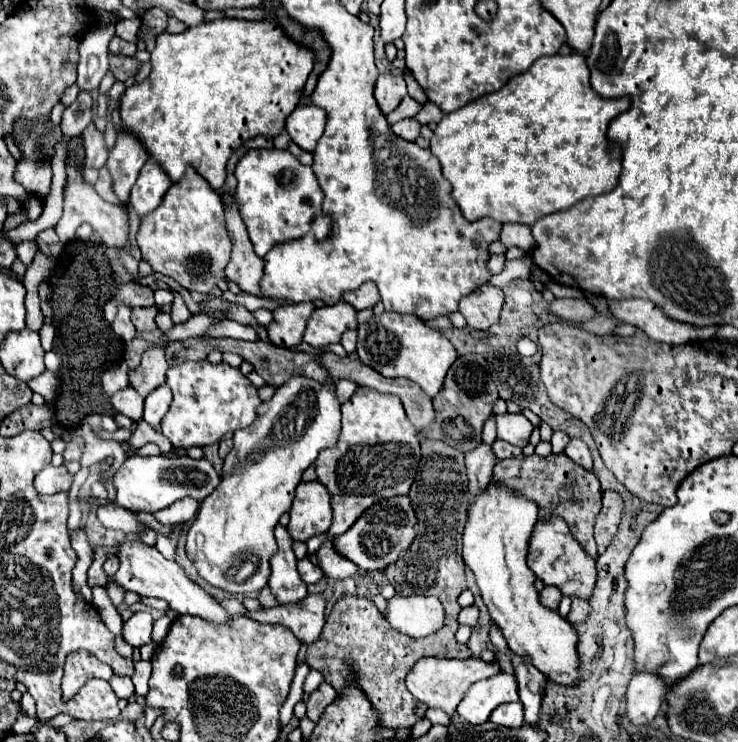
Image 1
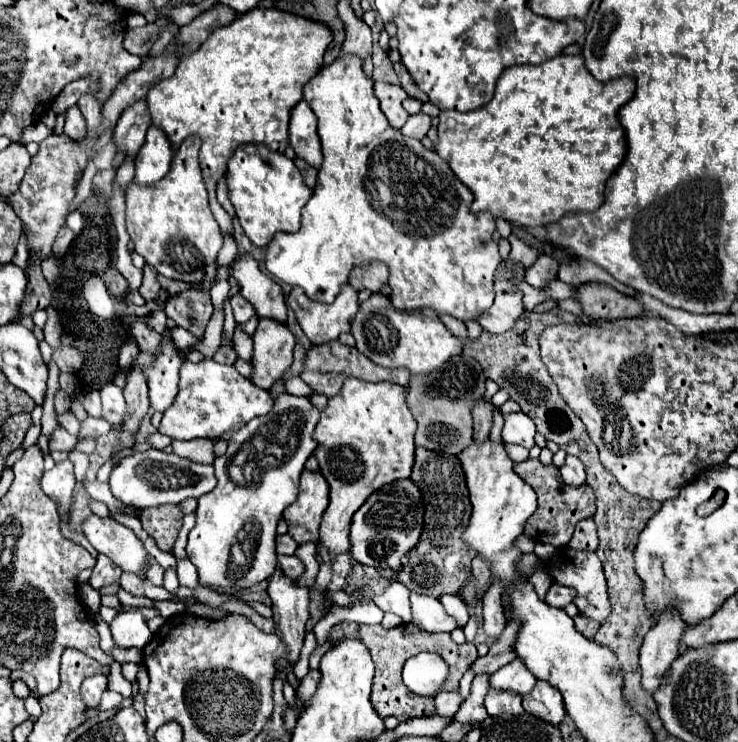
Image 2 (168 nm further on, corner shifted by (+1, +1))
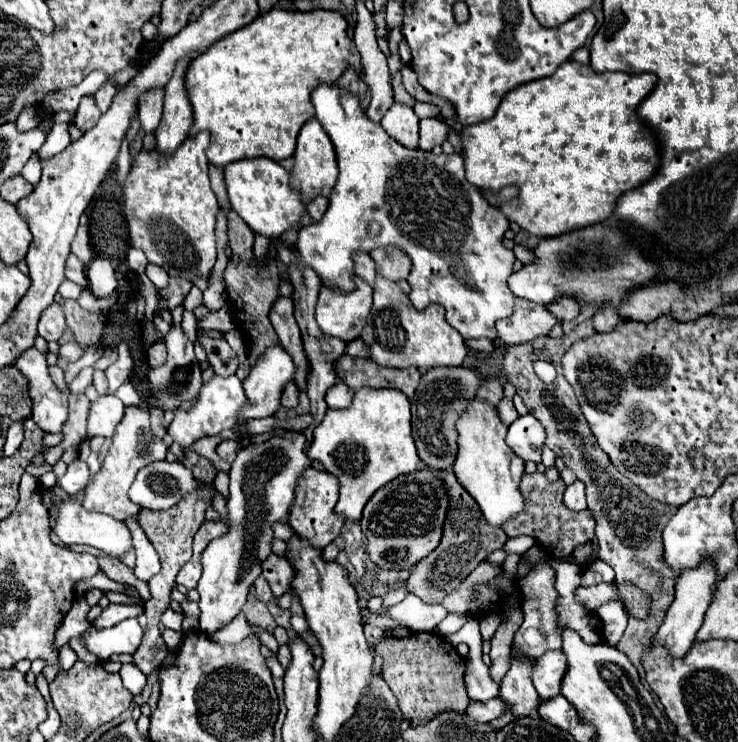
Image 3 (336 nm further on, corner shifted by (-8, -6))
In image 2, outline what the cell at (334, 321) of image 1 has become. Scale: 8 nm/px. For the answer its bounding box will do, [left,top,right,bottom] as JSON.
[287,284,359,344]

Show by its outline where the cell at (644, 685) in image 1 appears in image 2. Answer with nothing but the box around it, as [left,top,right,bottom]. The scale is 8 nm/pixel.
[641,610,685,694]

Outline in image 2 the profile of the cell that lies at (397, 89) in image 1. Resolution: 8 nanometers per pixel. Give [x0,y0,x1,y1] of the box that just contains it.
[375,82,409,128]

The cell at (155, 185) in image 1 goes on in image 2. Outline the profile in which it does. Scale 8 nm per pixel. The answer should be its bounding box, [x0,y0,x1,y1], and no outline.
[135,126,173,186]

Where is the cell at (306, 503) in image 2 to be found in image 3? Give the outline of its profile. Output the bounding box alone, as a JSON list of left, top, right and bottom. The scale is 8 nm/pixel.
[288,467,344,549]

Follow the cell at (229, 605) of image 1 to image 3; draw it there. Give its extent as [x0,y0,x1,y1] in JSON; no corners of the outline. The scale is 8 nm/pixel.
[104,591,139,605]

